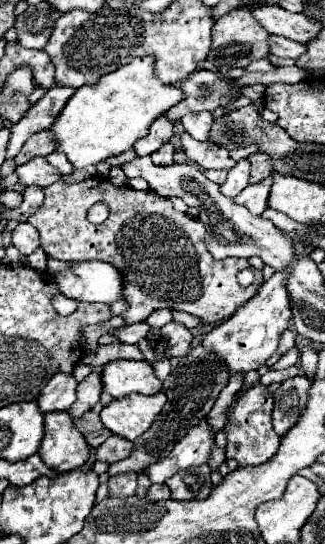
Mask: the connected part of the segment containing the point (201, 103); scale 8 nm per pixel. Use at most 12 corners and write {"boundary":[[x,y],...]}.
{"boundary":[[210,70],[180,84],[186,98],[166,112],[178,122],[188,112],[214,112],[230,92]]}

